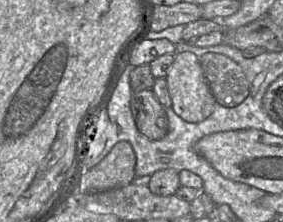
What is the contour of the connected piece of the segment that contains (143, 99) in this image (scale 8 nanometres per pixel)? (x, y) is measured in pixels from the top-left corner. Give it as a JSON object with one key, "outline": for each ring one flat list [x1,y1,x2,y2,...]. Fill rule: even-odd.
{"outline":[[152,89,133,92,130,108,138,130,150,140,160,140,169,132,166,109]]}

